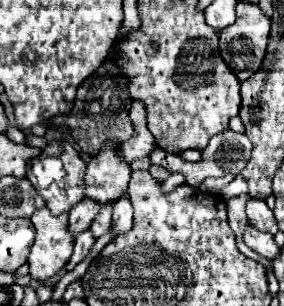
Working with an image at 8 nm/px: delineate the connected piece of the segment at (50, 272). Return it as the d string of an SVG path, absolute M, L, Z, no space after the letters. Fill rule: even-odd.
M42 208L36 210L30 220L36 228L36 240L28 256L30 276L48 280L66 266L74 250L74 236L68 230L68 214L52 216L50 210Z

